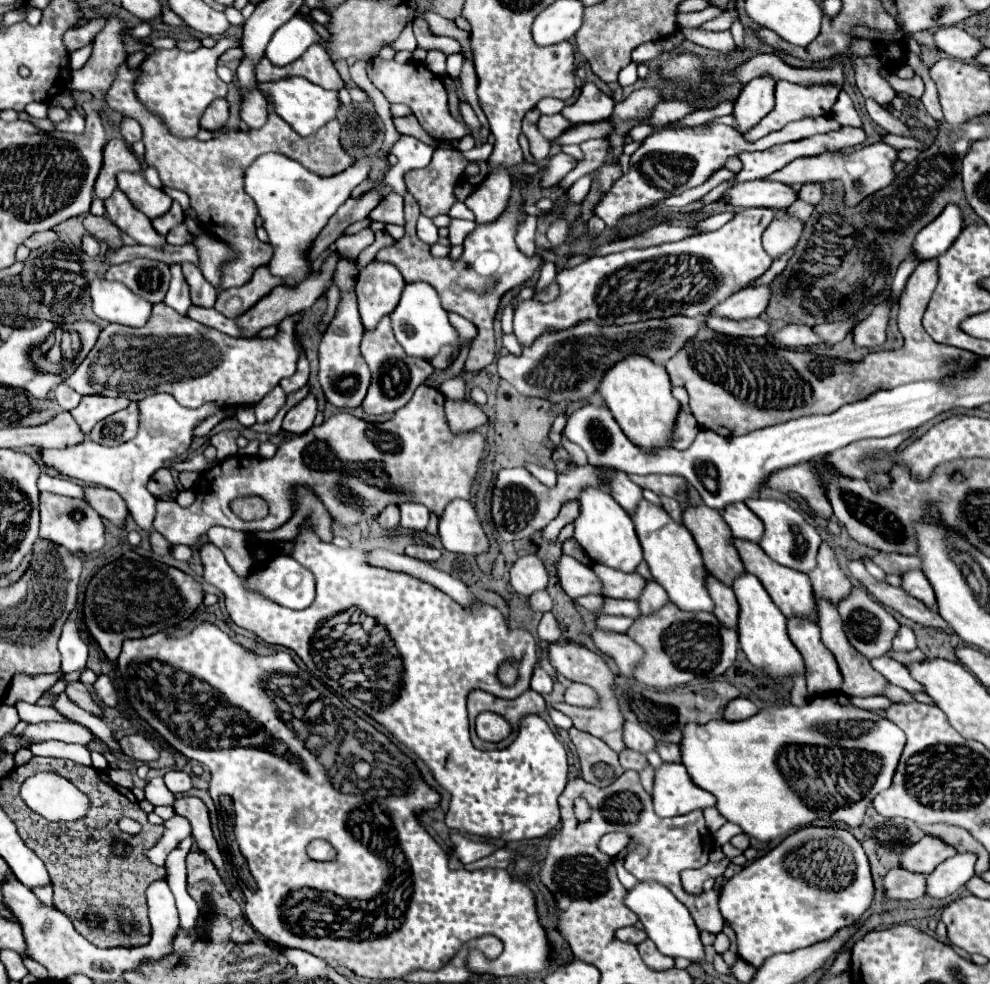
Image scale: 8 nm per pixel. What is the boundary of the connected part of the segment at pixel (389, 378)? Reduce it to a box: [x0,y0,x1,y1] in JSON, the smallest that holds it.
[362,316,432,414]

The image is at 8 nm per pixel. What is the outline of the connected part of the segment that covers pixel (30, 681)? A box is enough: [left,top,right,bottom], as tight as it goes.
[4,672,62,706]

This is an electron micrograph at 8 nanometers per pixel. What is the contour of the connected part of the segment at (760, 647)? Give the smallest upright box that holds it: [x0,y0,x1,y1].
[734,574,806,678]

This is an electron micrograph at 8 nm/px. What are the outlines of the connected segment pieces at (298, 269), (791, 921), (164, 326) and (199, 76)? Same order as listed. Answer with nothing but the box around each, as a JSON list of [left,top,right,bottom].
[[246,154,368,286],[718,828,874,966],[66,304,298,408],[134,38,232,138]]

